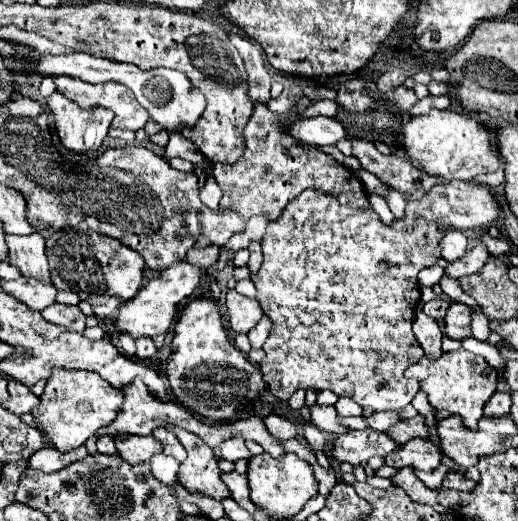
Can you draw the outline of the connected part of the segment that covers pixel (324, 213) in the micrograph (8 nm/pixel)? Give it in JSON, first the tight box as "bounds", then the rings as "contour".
{"bounds":[251,180,499,410],"contour":[[[451,180],[451,182],[439,182],[437,186],[433,186],[427,196],[423,196],[423,200],[409,200],[409,196],[405,196],[405,216],[401,220],[393,220],[393,224],[383,224],[377,222],[377,214],[371,208],[351,208],[345,204],[339,204],[339,200],[335,200],[335,196],[319,192],[319,190],[305,190],[301,192],[295,200],[291,200],[291,204],[287,204],[287,208],[283,210],[283,214],[279,216],[279,220],[273,220],[267,226],[265,236],[261,238],[261,248],[263,248],[263,264],[261,270],[251,278],[255,282],[257,288],[257,300],[263,308],[263,312],[271,318],[273,328],[271,328],[271,336],[267,338],[267,342],[263,344],[265,350],[265,360],[259,364],[261,372],[263,372],[263,380],[269,388],[269,392],[279,398],[279,400],[289,400],[291,394],[295,390],[331,390],[337,396],[347,396],[353,398],[359,406],[371,406],[373,410],[401,410],[407,404],[411,404],[413,396],[419,390],[419,382],[417,380],[407,380],[403,376],[403,372],[419,362],[423,358],[423,348],[419,346],[411,324],[413,324],[413,316],[415,316],[415,308],[419,304],[419,282],[417,282],[417,274],[423,268],[429,268],[429,264],[437,264],[437,260],[441,258],[439,252],[439,240],[447,230],[473,230],[473,228],[485,228],[487,224],[495,222],[499,218],[499,202],[493,198],[491,188],[477,184],[475,180],[471,182],[463,182],[463,180]]]}

